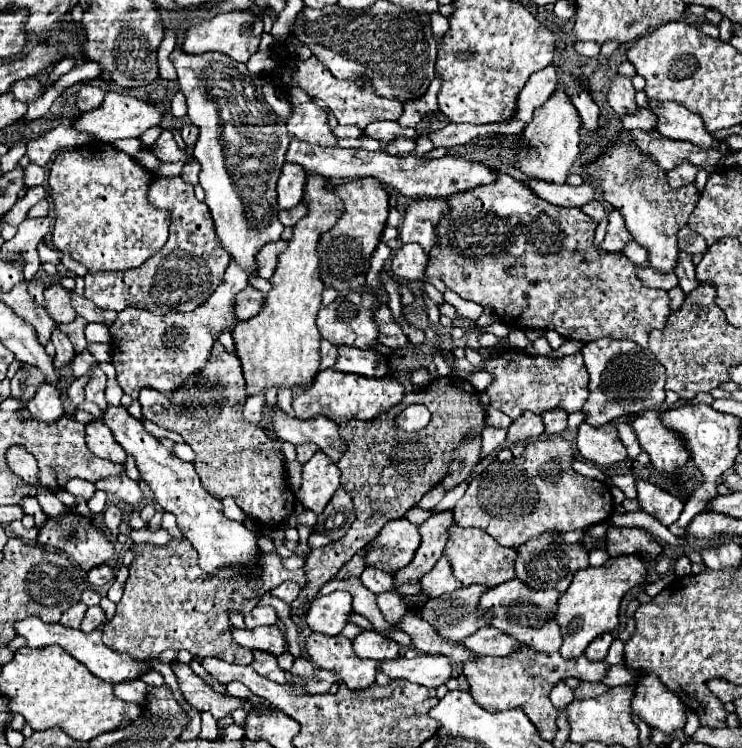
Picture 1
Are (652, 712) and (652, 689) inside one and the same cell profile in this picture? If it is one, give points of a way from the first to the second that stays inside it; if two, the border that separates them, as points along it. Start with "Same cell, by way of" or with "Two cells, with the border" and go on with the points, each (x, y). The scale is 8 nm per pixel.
Same cell, by way of (652, 701)

